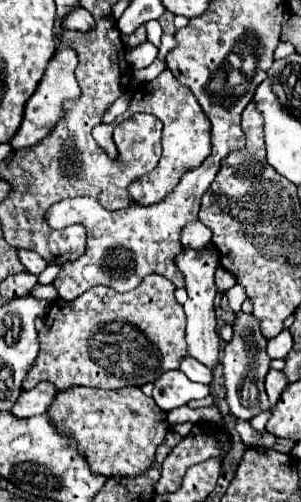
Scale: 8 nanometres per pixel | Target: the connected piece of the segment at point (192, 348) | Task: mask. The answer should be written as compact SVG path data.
M206 246L202 252L186 250L176 258L176 264L186 278L186 290L188 290L188 300L184 304L184 312L188 318L188 326L186 326L188 356L196 358L208 368L214 368L218 362L218 354L220 354L220 336L216 332L216 312L212 310L212 304L216 298L216 282L214 282L214 272L218 266L216 252L210 246Z

